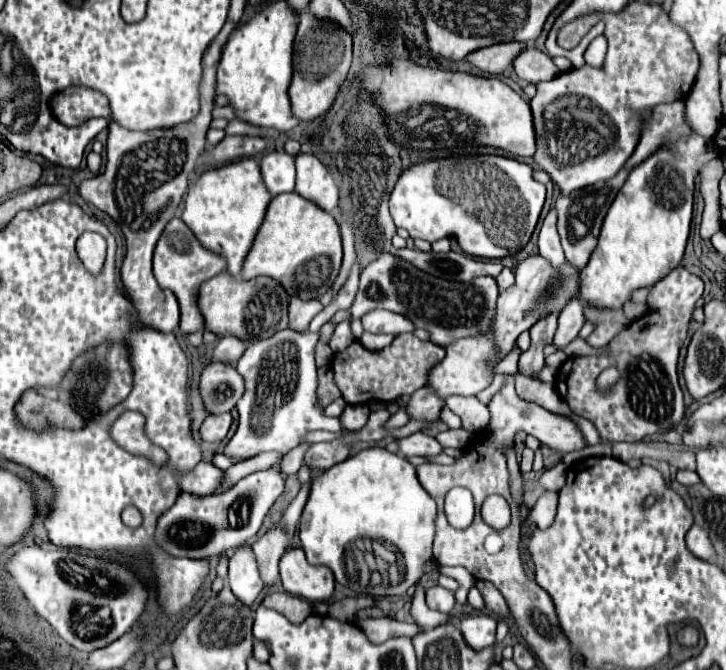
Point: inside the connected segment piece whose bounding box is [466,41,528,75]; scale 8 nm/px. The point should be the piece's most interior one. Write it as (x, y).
(495, 59)

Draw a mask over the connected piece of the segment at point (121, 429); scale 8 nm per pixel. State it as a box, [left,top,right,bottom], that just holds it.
[110,411,168,467]

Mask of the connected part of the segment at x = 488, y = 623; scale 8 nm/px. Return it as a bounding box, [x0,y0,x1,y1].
[460,615,496,651]

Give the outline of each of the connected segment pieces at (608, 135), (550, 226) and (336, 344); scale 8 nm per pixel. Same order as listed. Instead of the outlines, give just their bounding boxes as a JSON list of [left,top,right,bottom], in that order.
[[530,3,700,195],[538,209,564,267],[329,317,354,353]]

